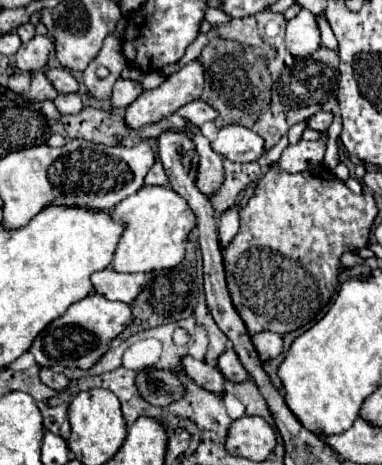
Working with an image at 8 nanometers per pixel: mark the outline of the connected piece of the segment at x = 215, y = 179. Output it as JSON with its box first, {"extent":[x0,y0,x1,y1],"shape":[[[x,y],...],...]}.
{"extent":[186,121,224,195],"shape":[[[186,121],[186,129],[192,133],[196,151],[200,153],[200,169],[198,169],[200,191],[204,195],[216,195],[220,191],[222,183],[224,183],[224,163],[222,163],[222,157],[212,151],[210,141],[202,135],[202,131],[194,123]]]}

